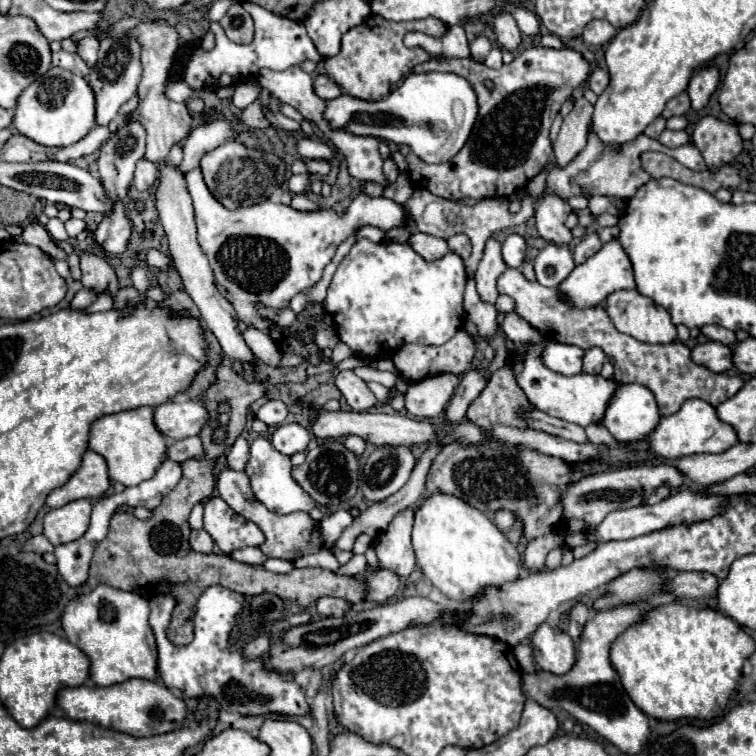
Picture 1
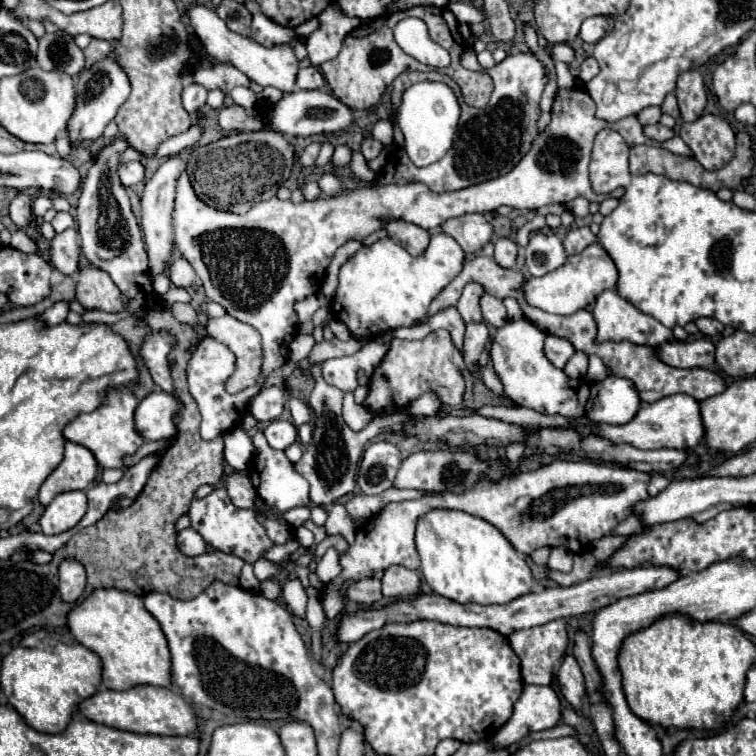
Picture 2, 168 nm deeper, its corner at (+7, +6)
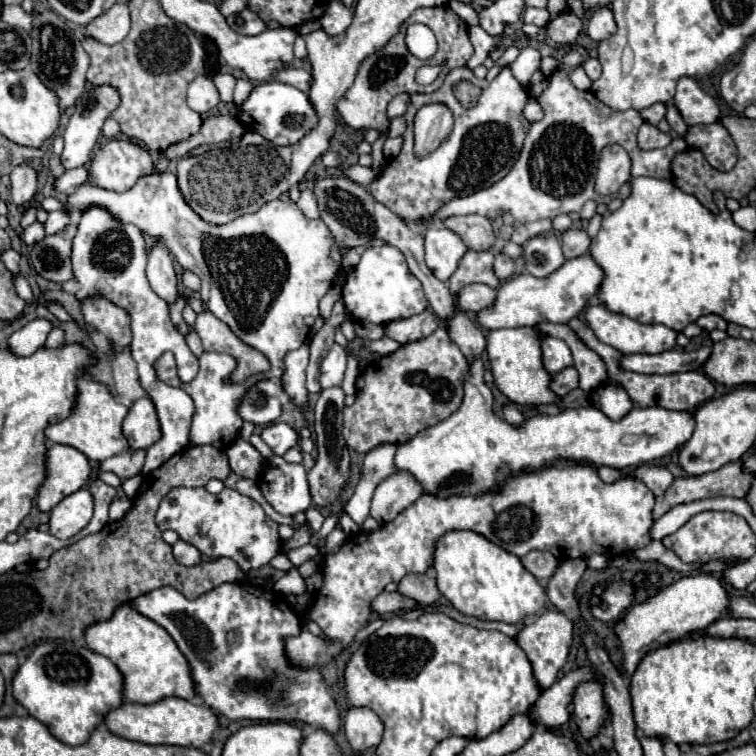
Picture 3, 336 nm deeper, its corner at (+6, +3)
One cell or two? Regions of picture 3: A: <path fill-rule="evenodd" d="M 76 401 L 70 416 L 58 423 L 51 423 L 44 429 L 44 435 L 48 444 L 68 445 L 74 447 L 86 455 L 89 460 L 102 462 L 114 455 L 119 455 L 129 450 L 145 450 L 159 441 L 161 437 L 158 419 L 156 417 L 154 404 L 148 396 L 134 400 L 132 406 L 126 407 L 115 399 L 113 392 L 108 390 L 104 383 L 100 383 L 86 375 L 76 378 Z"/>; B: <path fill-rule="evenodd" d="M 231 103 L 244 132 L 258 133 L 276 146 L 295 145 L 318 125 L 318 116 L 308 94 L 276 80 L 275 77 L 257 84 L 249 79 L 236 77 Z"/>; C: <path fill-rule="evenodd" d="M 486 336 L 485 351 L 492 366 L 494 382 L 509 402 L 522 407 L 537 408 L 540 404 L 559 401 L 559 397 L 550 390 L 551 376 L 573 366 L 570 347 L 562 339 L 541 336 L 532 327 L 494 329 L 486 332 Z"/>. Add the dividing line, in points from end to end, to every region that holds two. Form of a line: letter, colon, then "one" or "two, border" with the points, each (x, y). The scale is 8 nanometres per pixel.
A: two, border (129, 407), (121, 423), (121, 433), (129, 449)
B: two, border (254, 84), (246, 98), (239, 104), (233, 105)
C: two, border (541, 336), (541, 363), (550, 376)

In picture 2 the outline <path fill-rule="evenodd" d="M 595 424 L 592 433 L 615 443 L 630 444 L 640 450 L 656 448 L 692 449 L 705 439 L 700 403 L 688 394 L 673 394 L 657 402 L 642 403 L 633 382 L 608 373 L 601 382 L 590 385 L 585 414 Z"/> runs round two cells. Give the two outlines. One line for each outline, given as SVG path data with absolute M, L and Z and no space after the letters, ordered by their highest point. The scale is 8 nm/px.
M609 372L601 382L590 385L590 397L586 402L584 416L594 424L619 426L631 422L641 405L641 398L633 382Z
M673 394L657 402L642 403L637 416L619 426L609 423L596 423L592 433L615 443L630 444L640 450L656 448L692 449L705 439L705 427L701 417L700 403L688 394Z

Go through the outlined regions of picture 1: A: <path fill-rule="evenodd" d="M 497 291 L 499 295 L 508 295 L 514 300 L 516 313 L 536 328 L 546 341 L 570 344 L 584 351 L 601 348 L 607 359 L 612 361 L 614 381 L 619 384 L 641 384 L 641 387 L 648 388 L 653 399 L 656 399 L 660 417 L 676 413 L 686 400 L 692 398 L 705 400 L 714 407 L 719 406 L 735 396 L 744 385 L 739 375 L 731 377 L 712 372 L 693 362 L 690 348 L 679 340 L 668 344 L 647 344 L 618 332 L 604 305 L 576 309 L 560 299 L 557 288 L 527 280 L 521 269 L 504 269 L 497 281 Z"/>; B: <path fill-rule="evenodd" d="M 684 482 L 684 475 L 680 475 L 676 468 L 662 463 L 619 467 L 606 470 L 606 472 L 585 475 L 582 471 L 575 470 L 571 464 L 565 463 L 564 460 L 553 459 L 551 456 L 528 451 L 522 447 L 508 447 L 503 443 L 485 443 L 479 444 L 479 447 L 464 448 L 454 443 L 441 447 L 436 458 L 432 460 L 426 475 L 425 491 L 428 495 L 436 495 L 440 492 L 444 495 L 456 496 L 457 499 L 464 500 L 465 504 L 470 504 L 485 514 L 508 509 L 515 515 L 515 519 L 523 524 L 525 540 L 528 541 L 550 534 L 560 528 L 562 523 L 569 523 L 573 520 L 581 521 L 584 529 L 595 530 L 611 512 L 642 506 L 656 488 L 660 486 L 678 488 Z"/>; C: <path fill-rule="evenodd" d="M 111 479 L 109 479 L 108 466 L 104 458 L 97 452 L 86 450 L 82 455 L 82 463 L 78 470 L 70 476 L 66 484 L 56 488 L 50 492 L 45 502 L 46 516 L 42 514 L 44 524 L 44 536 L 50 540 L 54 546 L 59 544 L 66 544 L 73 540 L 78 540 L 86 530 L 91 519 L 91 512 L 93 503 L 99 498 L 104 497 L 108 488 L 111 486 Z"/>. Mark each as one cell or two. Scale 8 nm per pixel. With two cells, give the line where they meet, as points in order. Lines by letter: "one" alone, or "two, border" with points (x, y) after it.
A: one
B: two, border (584, 475), (574, 480), (560, 495), (560, 520), (562, 522)
C: two, border (93, 502), (89, 498), (73, 499), (60, 507), (48, 509)

